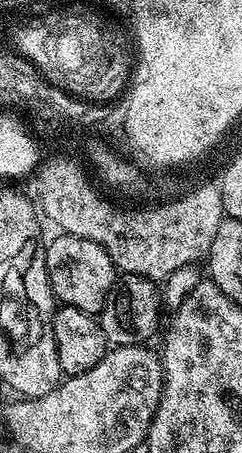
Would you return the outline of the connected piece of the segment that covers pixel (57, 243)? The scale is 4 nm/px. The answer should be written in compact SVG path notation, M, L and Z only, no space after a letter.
M60 233L59 238L48 241L45 246L47 279L56 299L64 306L72 306L86 314L98 315L117 286L117 267L93 240L78 238L72 234Z

